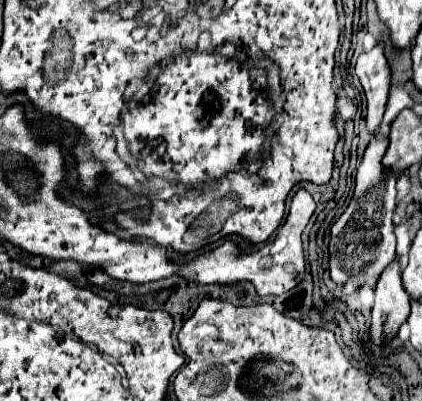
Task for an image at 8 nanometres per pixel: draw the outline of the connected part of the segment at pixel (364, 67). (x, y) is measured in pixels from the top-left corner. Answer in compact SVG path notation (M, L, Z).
M377 44L371 52L365 52L357 58L355 74L361 80L365 96L367 96L367 118L365 120L367 120L367 130L373 134L373 130L377 130L381 124L387 96L389 96L389 64L387 64L387 58L383 56L383 44Z

